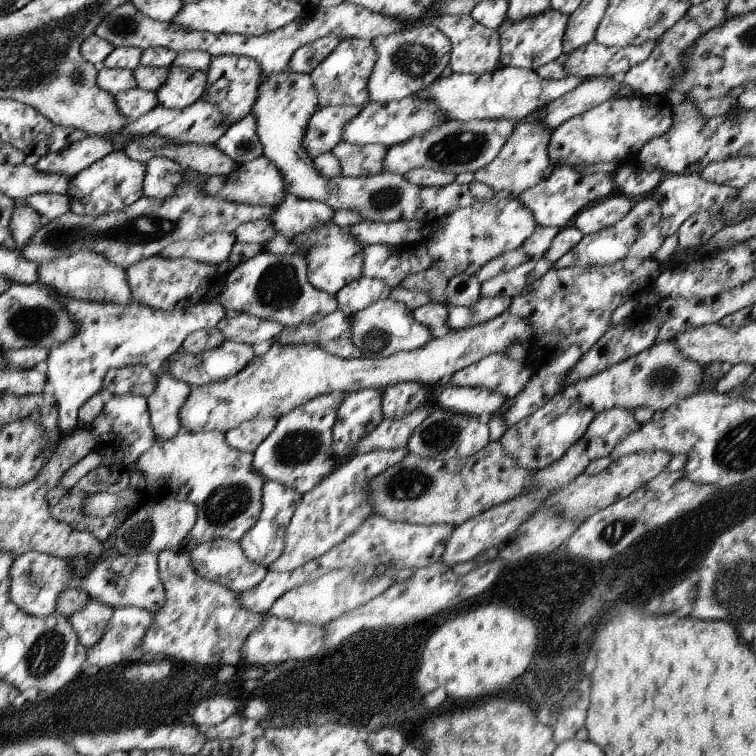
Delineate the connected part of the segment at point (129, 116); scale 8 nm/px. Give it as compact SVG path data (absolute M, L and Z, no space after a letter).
M136 86L120 93L114 94L115 106L119 114L131 122L141 116L145 116L152 108L157 105L157 98L154 92L141 90Z

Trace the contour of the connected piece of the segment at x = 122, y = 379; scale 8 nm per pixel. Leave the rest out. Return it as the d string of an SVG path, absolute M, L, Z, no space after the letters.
M142 365L125 366L108 371L105 384L106 395L138 395L147 398L152 392L155 373Z

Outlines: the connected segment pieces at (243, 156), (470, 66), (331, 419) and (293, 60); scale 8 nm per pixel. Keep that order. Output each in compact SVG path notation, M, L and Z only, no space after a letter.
M251 113L246 114L241 120L229 126L227 132L217 139L215 146L239 165L255 160L262 155L262 146L255 127L255 116Z
M441 15L435 22L436 27L447 36L451 46L449 53L449 68L452 72L483 74L493 72L499 64L499 41L496 29L490 29L482 24L477 24L470 18L470 15Z
M341 393L322 394L280 416L269 436L253 450L253 470L267 481L279 482L285 488L293 488L297 494L302 495L311 490L334 470L331 429L335 424L341 400Z
M329 34L323 36L319 40L308 42L303 46L297 48L289 58L287 70L291 72L309 74L317 64L321 61L339 44L341 38Z

